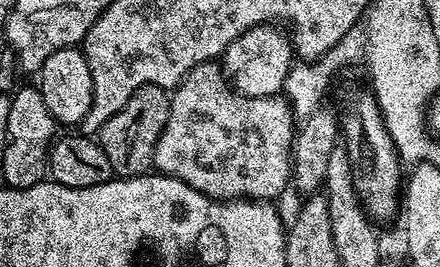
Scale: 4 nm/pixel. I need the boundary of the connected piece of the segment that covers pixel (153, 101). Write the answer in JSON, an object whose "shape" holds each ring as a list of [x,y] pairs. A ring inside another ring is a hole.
{"shape":[[[147,84],[133,90],[133,94],[97,131],[96,141],[101,143],[103,152],[107,152],[107,161],[111,163],[114,175],[118,178],[138,178],[154,169],[153,157],[155,144],[159,144],[159,136],[167,124],[169,115],[170,91],[163,86]]]}

